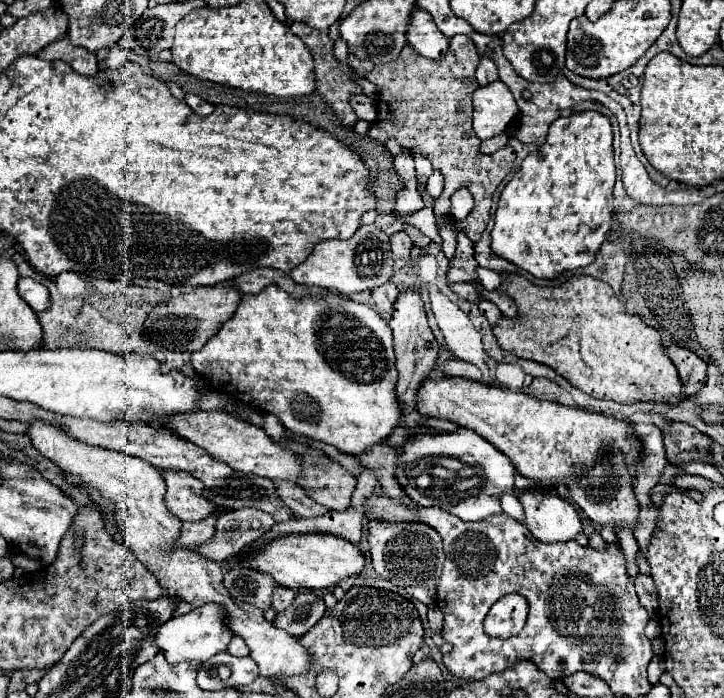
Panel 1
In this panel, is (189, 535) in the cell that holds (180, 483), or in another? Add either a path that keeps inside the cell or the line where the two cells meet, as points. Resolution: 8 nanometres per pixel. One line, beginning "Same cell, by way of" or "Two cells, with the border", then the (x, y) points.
Two cells, with the border (181, 521), (185, 520), (193, 522), (202, 520), (202, 518), (206, 518), (206, 516), (211, 515), (215, 507)

